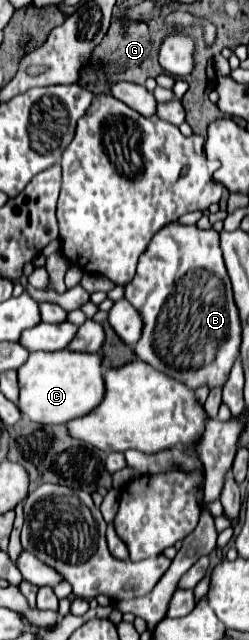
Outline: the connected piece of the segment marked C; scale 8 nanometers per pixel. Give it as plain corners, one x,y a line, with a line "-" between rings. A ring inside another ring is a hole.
58,350
52,354
30,354
18,368
18,410
24,418
38,424
66,424
94,410
104,396
102,358
98,352
84,354
72,350

